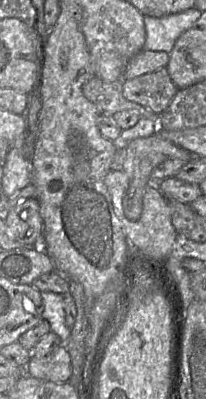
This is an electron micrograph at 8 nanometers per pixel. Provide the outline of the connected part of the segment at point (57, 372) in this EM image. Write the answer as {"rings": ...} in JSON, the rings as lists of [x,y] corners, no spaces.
{"rings":[[[61,344],[47,356],[30,357],[26,374],[45,381],[66,383],[72,375],[71,357]]]}

